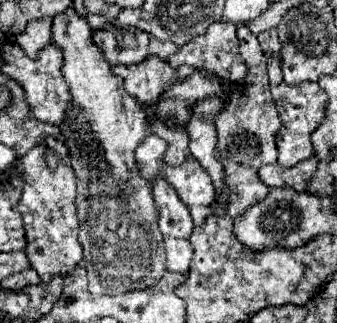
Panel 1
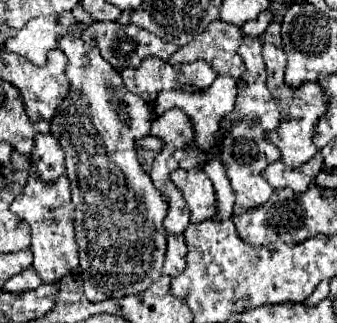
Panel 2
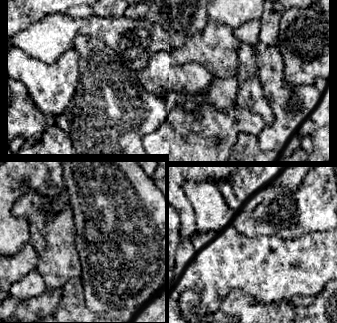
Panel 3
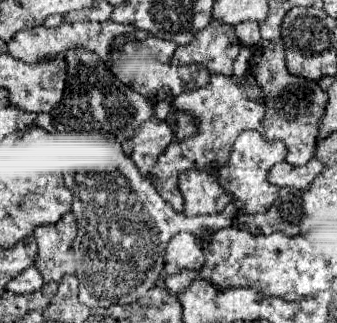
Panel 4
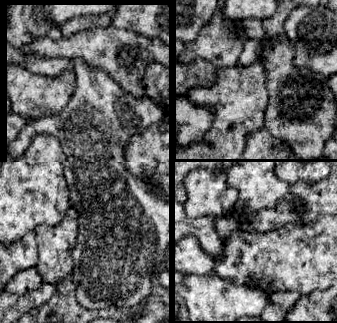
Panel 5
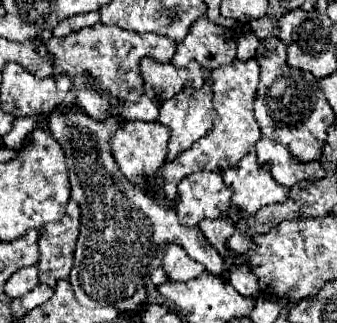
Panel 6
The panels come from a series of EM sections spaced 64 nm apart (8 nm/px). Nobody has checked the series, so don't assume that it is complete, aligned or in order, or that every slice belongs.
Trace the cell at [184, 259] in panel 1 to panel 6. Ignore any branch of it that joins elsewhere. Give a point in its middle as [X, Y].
[177, 263]

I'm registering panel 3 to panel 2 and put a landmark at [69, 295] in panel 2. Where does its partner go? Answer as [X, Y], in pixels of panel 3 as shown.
[74, 301]

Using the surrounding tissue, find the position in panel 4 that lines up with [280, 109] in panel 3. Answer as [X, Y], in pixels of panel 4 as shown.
[282, 105]

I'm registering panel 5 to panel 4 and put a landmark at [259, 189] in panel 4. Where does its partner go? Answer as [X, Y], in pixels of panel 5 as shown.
[265, 187]

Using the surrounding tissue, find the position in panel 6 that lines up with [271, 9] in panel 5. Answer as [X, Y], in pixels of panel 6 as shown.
[264, 12]

